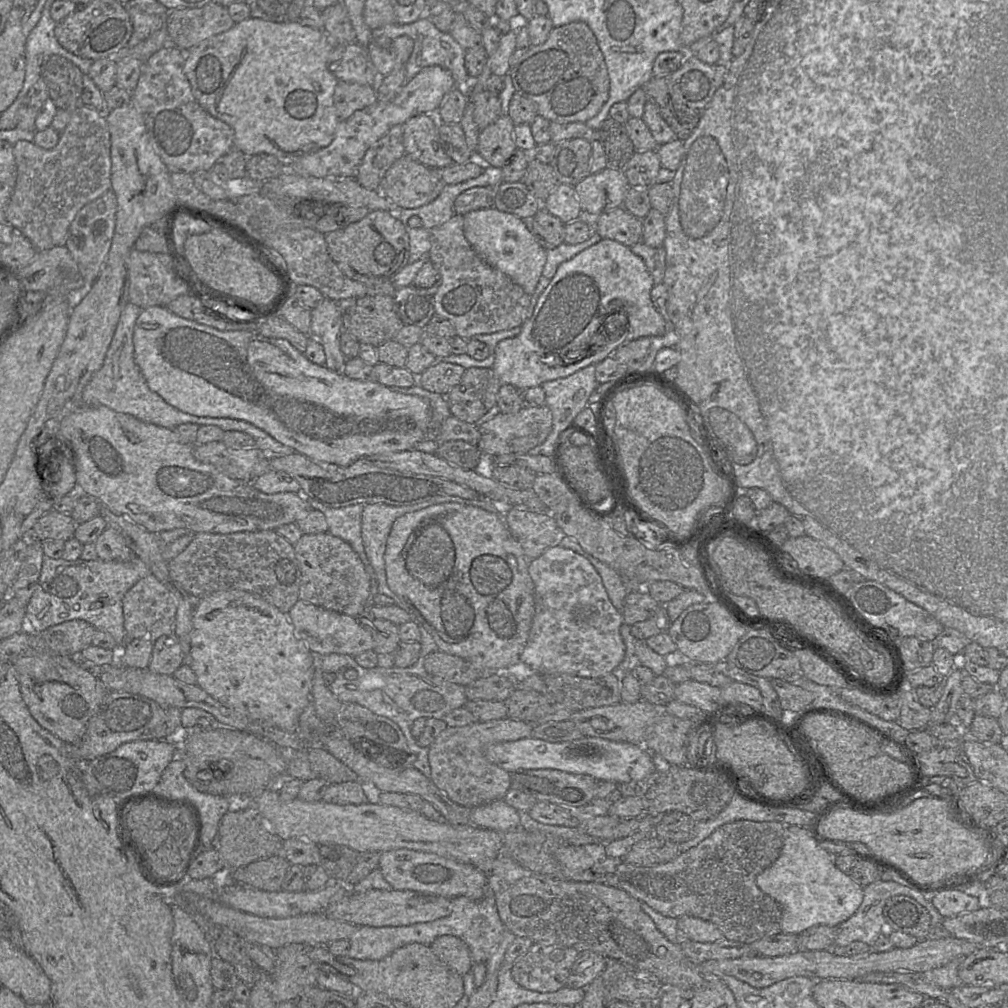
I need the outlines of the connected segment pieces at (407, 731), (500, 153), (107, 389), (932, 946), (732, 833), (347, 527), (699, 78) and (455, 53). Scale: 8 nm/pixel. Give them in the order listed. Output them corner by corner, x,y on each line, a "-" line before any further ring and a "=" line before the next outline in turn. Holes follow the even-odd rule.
420,624
421,651
417,662
406,668
396,666
383,668
364,668
360,666
353,656
348,654
328,654
318,657
317,666
323,677
328,673
335,673
336,679
327,687
333,695
342,703
356,703
374,714
384,716
395,722
403,732
408,748
416,756
413,768
419,770
427,778
431,779
431,769
428,760
429,748
418,745
411,730
413,722
421,717
442,719
454,709
463,707
468,701
465,694
465,686
448,682
437,676
430,675
424,667
426,656
438,650
432,635
-
354,669
357,672
356,679
348,679
344,672
=
501,115
496,121
480,131
476,159
484,165
502,168
518,149
514,127
509,115
=
127,303
121,312
115,333
106,352
101,369
99,369
85,386
82,393
82,406
106,406
111,410
124,413
136,419
159,427
175,429
187,423
212,425
223,431
239,431
249,434
255,440
255,447
261,449
269,456
285,456
295,452
292,448
281,444
260,428
243,420
230,418
198,417
182,412
166,403
158,394
151,391
134,359
133,333
136,320
143,309
=
955,937
926,939
918,941
911,948
893,948
887,952
869,952
854,956
839,956
828,950
795,951
791,954
766,957
760,955
743,956
736,959
708,960
698,965
702,974
733,976
754,988
768,987
778,981
793,976
805,976
814,980
842,979
855,980
872,972
902,971
927,974
945,966
956,958
965,958
982,949
975,943
=
736,820
733,822
729,822
718,827
711,835
701,841
695,847
690,848
689,850
680,853
674,859
665,862
659,863
653,866
636,866
633,864
629,864
624,861
623,858
614,858
610,857
606,854
605,851
605,843
589,843
583,845
573,845
569,843
565,843
560,845
555,852
553,853
554,858
561,865
563,875
565,877
564,880
572,880
576,882
596,882
600,884
604,884
607,886
612,886
627,892
633,898
639,900
640,902
645,902
651,908
661,913
664,916
679,918
683,915
698,917
707,921
714,923
720,931
723,933
724,937
728,940
742,942
744,944
751,944
752,942
759,940
764,937
772,936
781,932
781,917
782,910
780,905
768,894
764,893
756,884
756,877
766,868
771,866
779,857
783,841
784,841
784,831
786,825
778,822
778,821
764,821
764,822
756,822
750,820
=
308,499
310,509
321,511
327,520
328,532
351,545
359,555
370,577
370,593
366,601
366,610
374,603
374,597
379,593
378,579
375,570
365,552
362,539
362,513
364,505
355,504
341,508
329,508
322,503
=
687,55
683,63
669,75
652,77
642,88
647,100
653,101
667,124
677,135
677,139
687,139
698,125
716,91
723,85
728,75
728,66
707,64
695,55
=
423,15
417,21
409,24
391,23
376,28
371,39
378,44
379,35
382,32
391,32
392,38
408,36
413,39
413,51
406,64
406,80
412,79
425,67
440,66
450,71
457,88
466,88
470,84
470,76
465,68
466,50
449,33
438,30
427,16

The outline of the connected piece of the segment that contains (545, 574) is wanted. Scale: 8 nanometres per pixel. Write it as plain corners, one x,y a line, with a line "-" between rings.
558,545
549,547
539,557
530,560
528,570
535,587
535,614
526,645
520,655
520,664
525,670
539,674
569,674
584,678
596,678
611,673
617,669
625,657
625,643
620,634
620,628
624,623
622,612
616,609
610,601
602,579
591,562
584,556

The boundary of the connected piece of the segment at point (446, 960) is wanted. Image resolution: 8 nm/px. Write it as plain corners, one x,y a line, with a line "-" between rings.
444,935
436,938
429,947
440,961
457,974
463,976
471,970
473,961
470,951
461,939

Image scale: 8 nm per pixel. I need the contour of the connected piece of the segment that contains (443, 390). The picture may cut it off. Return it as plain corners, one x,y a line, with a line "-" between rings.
437,360
417,377
417,385
446,396
457,385
466,369
458,364

